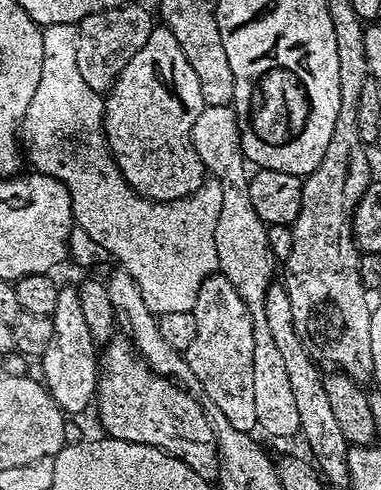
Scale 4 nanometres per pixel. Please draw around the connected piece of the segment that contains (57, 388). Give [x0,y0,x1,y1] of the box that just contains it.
[40,285,100,416]

